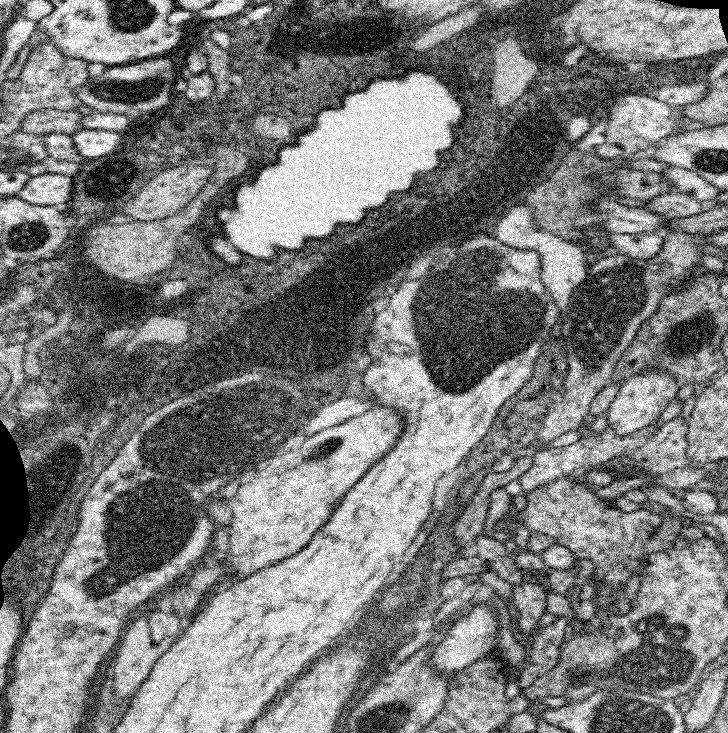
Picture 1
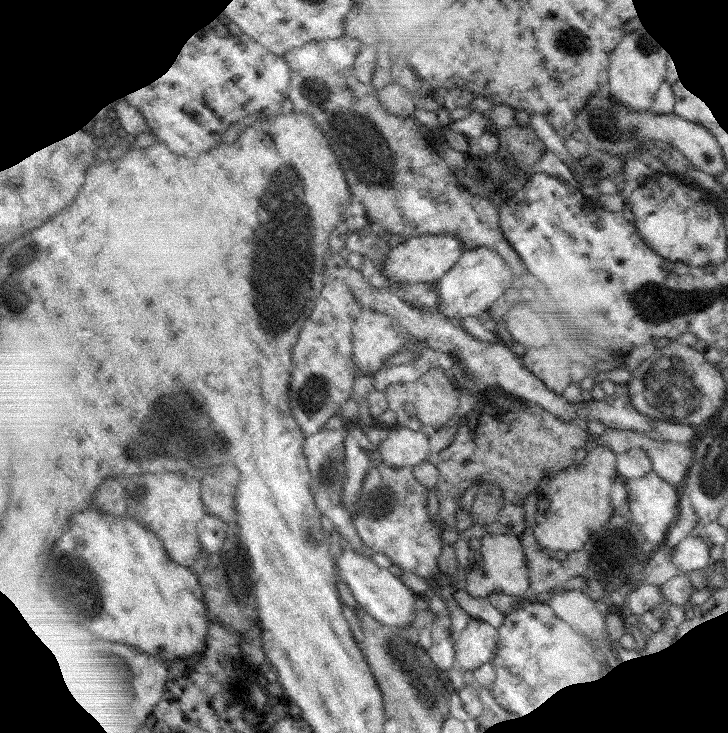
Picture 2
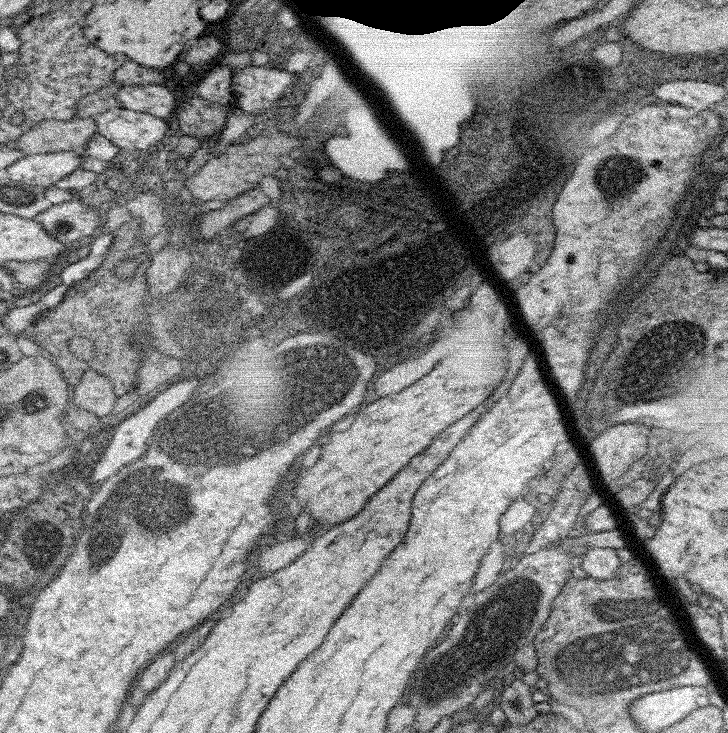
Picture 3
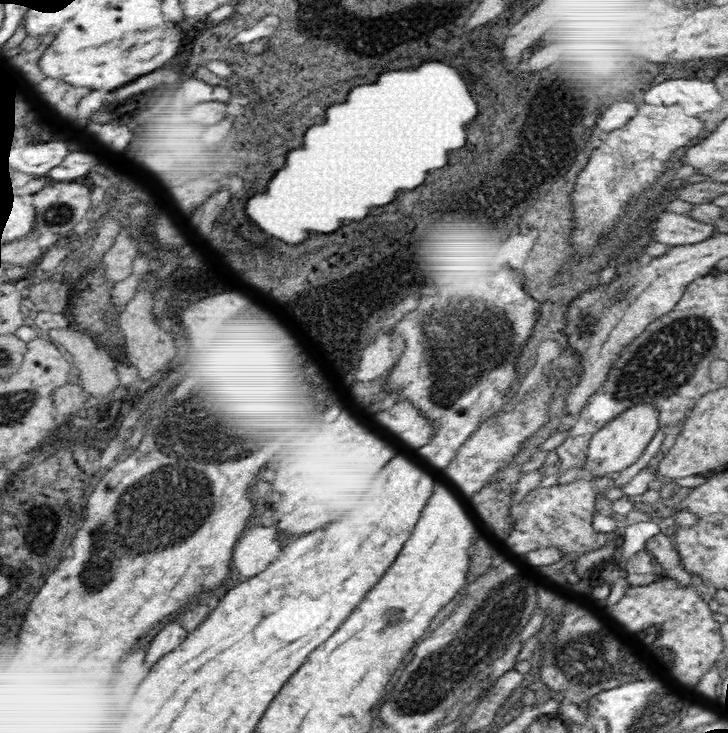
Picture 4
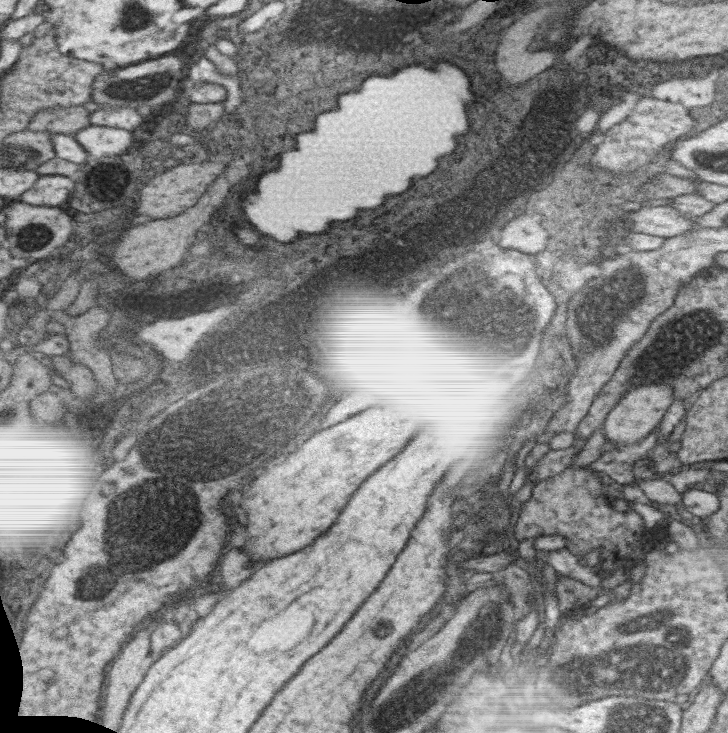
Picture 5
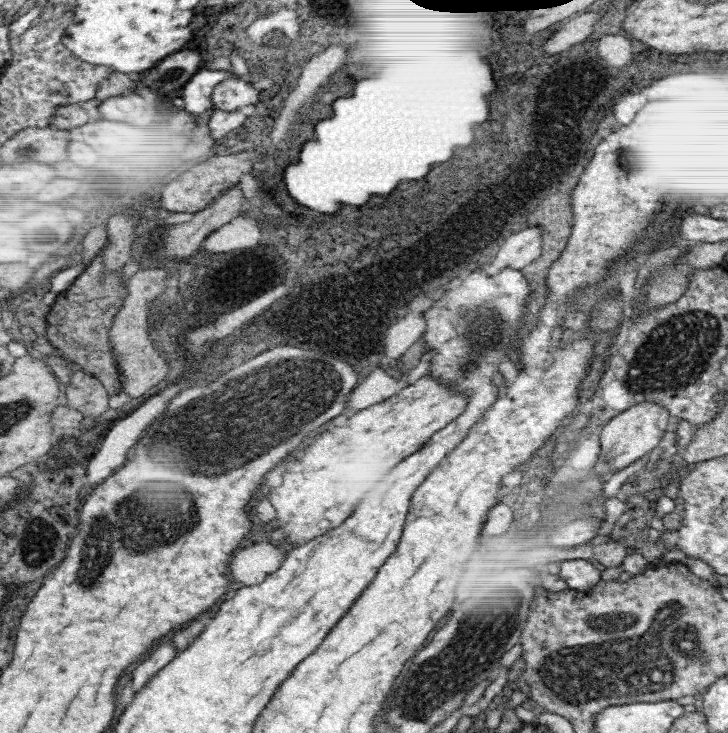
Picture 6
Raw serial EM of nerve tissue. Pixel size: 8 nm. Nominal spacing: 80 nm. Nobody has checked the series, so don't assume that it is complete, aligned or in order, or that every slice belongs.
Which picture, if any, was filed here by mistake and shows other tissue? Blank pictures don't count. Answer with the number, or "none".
2

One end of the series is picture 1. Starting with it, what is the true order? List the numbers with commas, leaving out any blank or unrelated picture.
1, 5, 4, 6, 3

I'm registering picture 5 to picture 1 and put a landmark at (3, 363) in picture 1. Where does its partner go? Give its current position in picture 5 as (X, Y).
(3, 363)

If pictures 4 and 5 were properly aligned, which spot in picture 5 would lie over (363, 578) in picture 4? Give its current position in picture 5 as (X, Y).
(352, 591)

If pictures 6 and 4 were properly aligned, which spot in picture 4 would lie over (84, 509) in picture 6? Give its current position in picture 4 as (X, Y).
(92, 500)

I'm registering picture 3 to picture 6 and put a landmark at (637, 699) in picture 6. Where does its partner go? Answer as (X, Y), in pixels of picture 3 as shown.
(656, 687)

